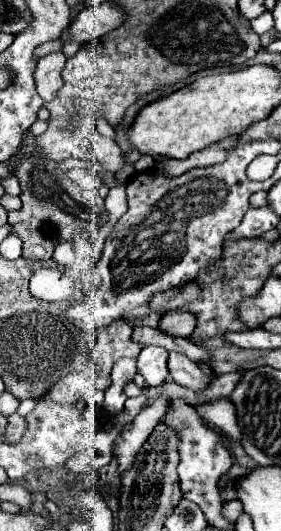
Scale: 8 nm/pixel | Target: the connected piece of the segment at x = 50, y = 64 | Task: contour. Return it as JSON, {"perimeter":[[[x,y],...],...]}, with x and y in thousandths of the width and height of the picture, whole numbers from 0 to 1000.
{"perimeter":[[[228,98],[178,100],[139,111],[121,136],[121,151],[128,151],[128,166],[135,177],[149,181],[157,192],[192,188],[192,181],[206,177],[206,169],[221,166],[221,128],[235,121],[235,105]]]}

